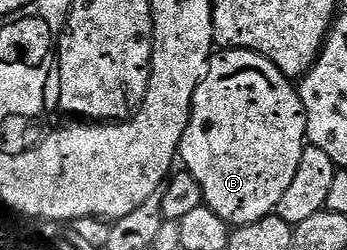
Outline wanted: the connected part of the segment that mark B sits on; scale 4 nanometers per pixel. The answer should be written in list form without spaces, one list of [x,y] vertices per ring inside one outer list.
[[[220,49],[213,52],[206,75],[194,91],[192,115],[180,140],[178,157],[182,165],[184,161],[187,173],[198,179],[204,205],[229,226],[239,227],[275,214],[277,203],[294,180],[294,171],[298,171],[307,141],[308,124],[297,86],[261,53],[250,49]]]

